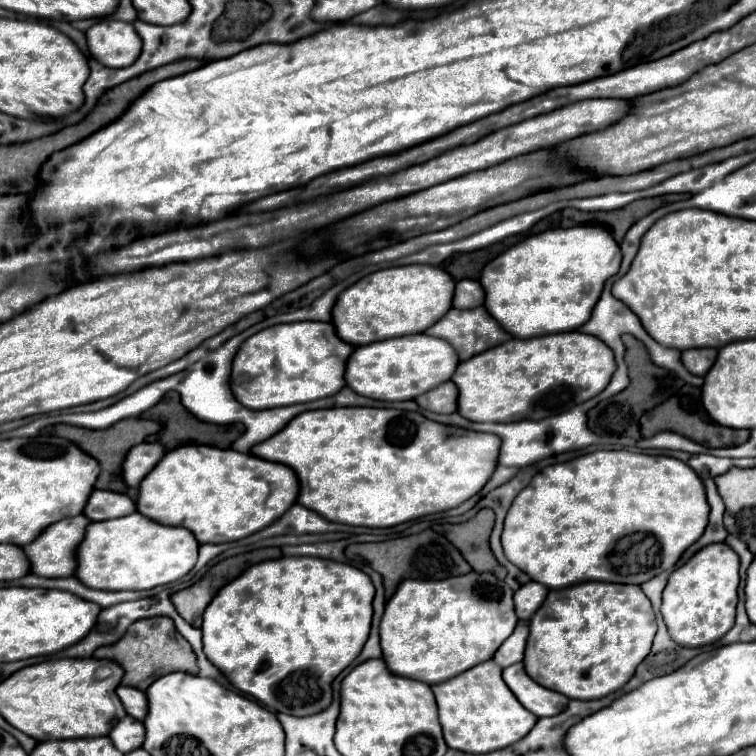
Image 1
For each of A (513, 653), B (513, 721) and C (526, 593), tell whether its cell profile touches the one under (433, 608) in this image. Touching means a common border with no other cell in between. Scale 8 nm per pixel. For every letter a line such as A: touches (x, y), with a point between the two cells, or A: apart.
A: touches (504, 640)
B: touches (461, 672)
C: touches (514, 606)

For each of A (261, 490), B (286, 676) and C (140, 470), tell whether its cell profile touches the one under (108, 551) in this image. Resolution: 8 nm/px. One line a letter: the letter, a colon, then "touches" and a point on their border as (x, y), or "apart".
A: touches (169, 524)
B: apart
C: apart

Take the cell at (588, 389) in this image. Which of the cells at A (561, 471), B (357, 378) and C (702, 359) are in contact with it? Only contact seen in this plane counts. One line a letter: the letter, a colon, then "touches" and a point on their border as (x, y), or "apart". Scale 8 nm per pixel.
A: apart
B: touches (455, 369)
C: apart

